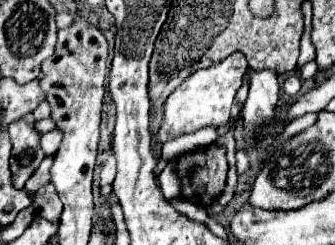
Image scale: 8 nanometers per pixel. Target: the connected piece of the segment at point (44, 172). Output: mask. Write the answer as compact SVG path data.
M47 156L39 167L35 170L33 175L27 180L24 188L36 188L35 184L42 184L42 186L50 182L50 168L53 164L53 156Z

